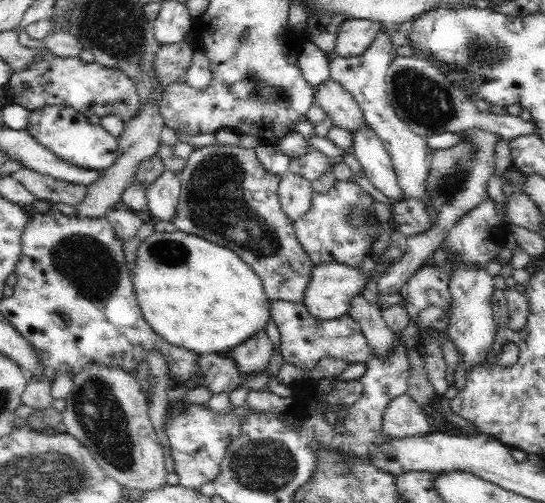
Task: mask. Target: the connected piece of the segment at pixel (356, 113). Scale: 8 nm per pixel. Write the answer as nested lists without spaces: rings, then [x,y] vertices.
[[[331,78],[313,86],[314,98],[321,108],[331,117],[335,126],[353,132],[365,126],[366,120],[356,98],[343,88],[343,85]]]

